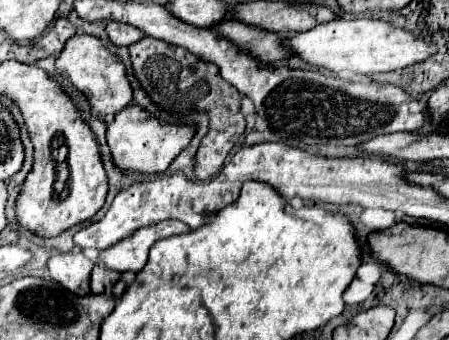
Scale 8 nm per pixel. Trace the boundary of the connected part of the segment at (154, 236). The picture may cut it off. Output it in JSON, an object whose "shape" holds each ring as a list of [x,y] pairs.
{"shape":[[[165,220],[161,224],[153,224],[153,226],[145,226],[135,230],[127,240],[121,240],[117,244],[113,244],[111,248],[103,250],[99,254],[99,266],[117,270],[117,272],[139,272],[145,262],[147,262],[147,254],[149,248],[167,236],[175,236],[181,232],[189,232],[191,228],[187,224],[181,224],[177,220]]]}

